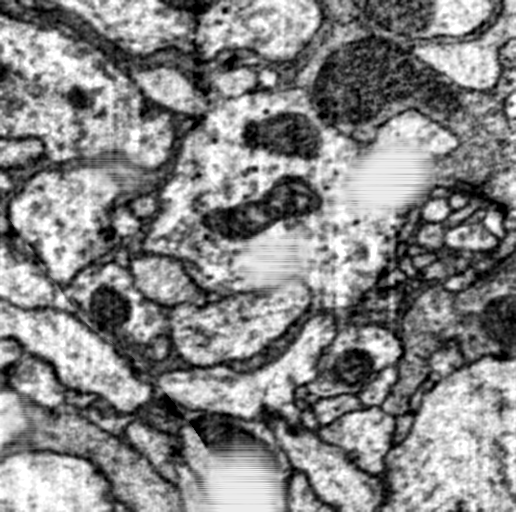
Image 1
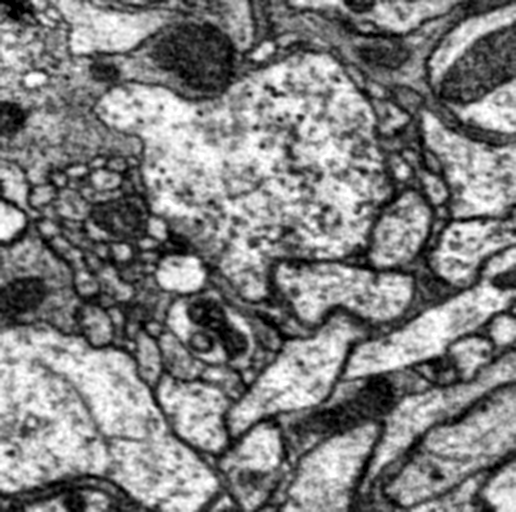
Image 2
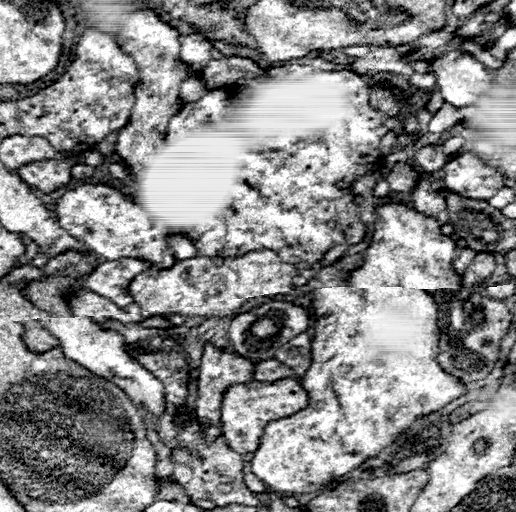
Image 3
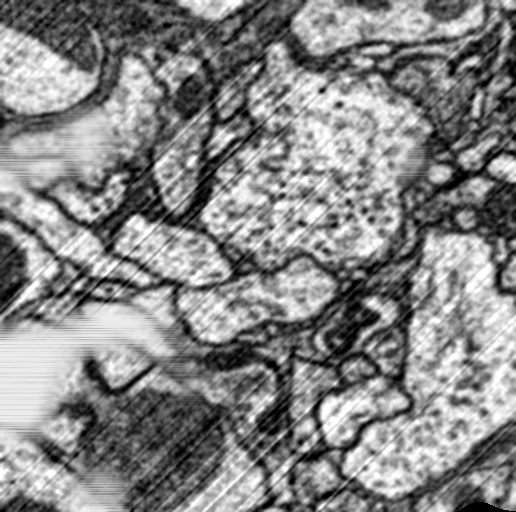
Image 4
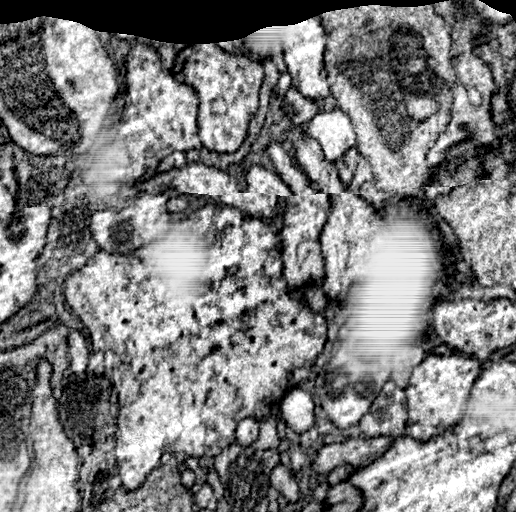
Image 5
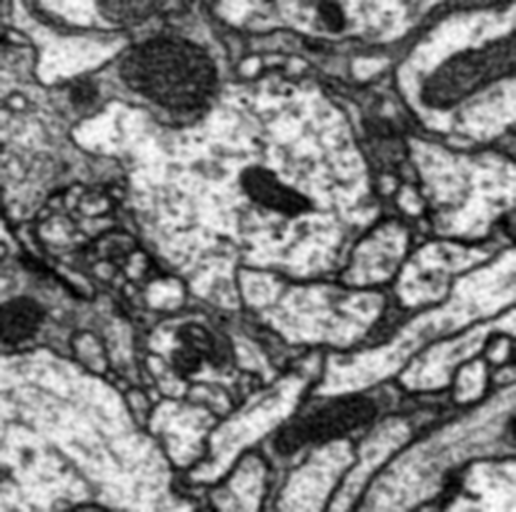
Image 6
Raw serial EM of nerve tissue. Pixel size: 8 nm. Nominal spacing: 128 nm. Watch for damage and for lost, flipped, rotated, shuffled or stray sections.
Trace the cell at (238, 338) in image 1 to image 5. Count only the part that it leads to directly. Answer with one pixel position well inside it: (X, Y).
(307, 206)

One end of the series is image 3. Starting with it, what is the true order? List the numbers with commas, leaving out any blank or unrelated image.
3, 4, 5, 2, 6, 1

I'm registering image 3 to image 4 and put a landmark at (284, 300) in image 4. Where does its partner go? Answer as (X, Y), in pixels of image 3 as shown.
(236, 292)

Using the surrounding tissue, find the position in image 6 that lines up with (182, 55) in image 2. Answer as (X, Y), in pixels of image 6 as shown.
(159, 75)

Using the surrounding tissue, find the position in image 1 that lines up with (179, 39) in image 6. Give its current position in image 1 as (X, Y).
(348, 46)

